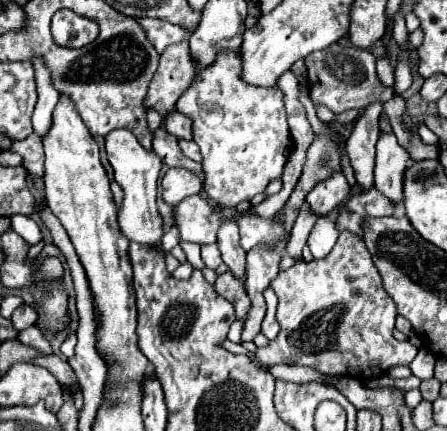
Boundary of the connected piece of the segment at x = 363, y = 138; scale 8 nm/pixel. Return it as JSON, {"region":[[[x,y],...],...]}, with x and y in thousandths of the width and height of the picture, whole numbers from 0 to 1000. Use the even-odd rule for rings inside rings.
{"region":[[[852,232],[826,241],[817,260],[799,274],[794,297],[776,325],[776,362],[794,394],[799,427],[812,445],[834,436],[834,390],[839,390],[839,334],[848,320],[848,269],[857,260]]]}

